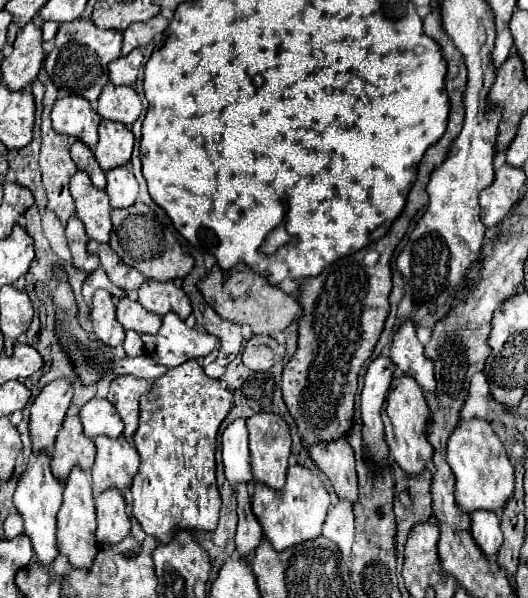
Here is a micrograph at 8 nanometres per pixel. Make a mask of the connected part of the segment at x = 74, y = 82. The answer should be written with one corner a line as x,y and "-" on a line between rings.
75,19
71,23
63,23
55,35
55,47
47,53
45,69
49,79
57,89
67,91
69,95
85,97
87,101
95,101
101,95
101,89
109,83
107,65
121,57
121,41
123,33
117,29
99,29
91,19

